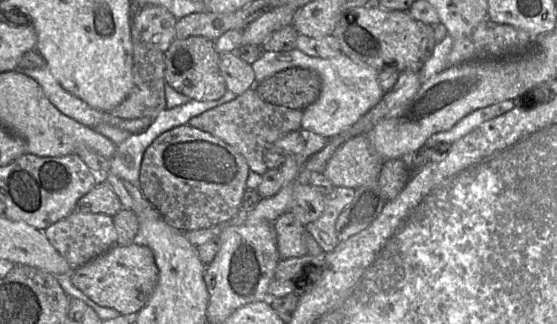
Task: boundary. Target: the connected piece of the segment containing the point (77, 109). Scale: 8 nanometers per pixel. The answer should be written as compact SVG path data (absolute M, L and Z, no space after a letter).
M47 65L43 68L19 70L41 86L46 97L61 113L90 128L99 124L108 124L135 134L146 130L154 120L151 117L123 119L90 107L86 102L66 91Z

